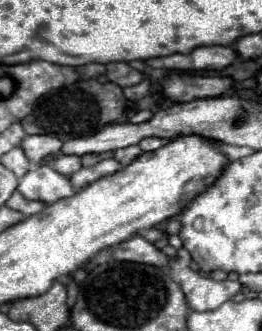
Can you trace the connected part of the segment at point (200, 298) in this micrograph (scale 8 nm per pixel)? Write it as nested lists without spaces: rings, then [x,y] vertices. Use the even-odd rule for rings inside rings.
[[[181,248],[179,256],[175,260],[171,260],[169,274],[185,292],[189,308],[199,310],[199,312],[219,308],[223,302],[231,300],[241,290],[241,284],[235,280],[215,282],[211,278],[201,276],[195,270],[191,270],[189,252],[185,248]]]

